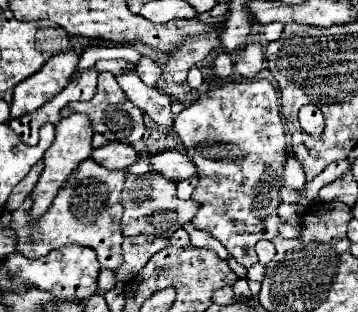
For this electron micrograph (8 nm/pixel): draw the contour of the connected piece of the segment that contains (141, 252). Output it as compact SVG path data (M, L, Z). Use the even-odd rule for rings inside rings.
M179 228L173 238L159 238L153 234L127 236L123 240L123 264L117 272L117 280L131 280L149 262L149 258L165 246L189 246L189 234Z

